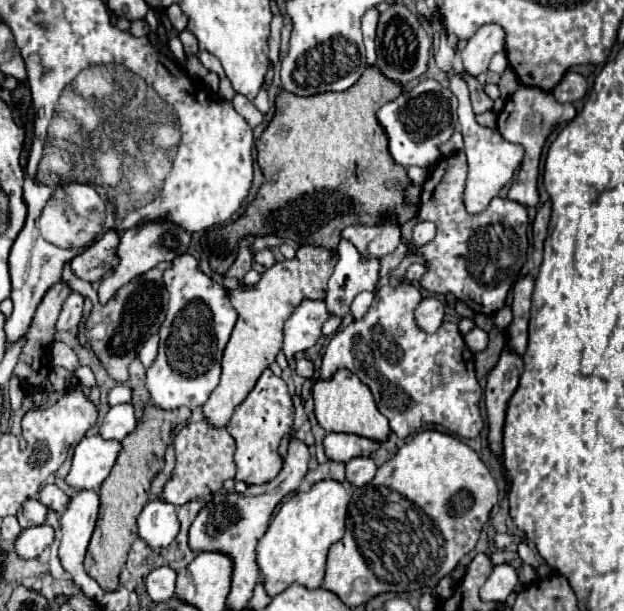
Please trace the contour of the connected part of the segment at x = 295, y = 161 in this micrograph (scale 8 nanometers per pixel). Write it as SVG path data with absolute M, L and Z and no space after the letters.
M375 66L367 68L359 82L355 82L355 86L345 92L327 92L301 98L287 90L281 90L275 98L275 116L257 140L257 164L263 172L263 184L255 200L249 202L249 208L241 218L225 226L213 226L201 236L201 248L207 252L211 270L217 274L227 274L237 258L239 242L249 236L257 238L275 234L285 242L293 242L297 246L311 244L335 250L341 240L341 230L351 224L377 224L379 216L385 212L399 216L401 222L413 218L417 214L417 208L403 206L403 190L409 186L407 172L389 156L385 132L375 118L375 112L399 94L401 86L385 78Z

